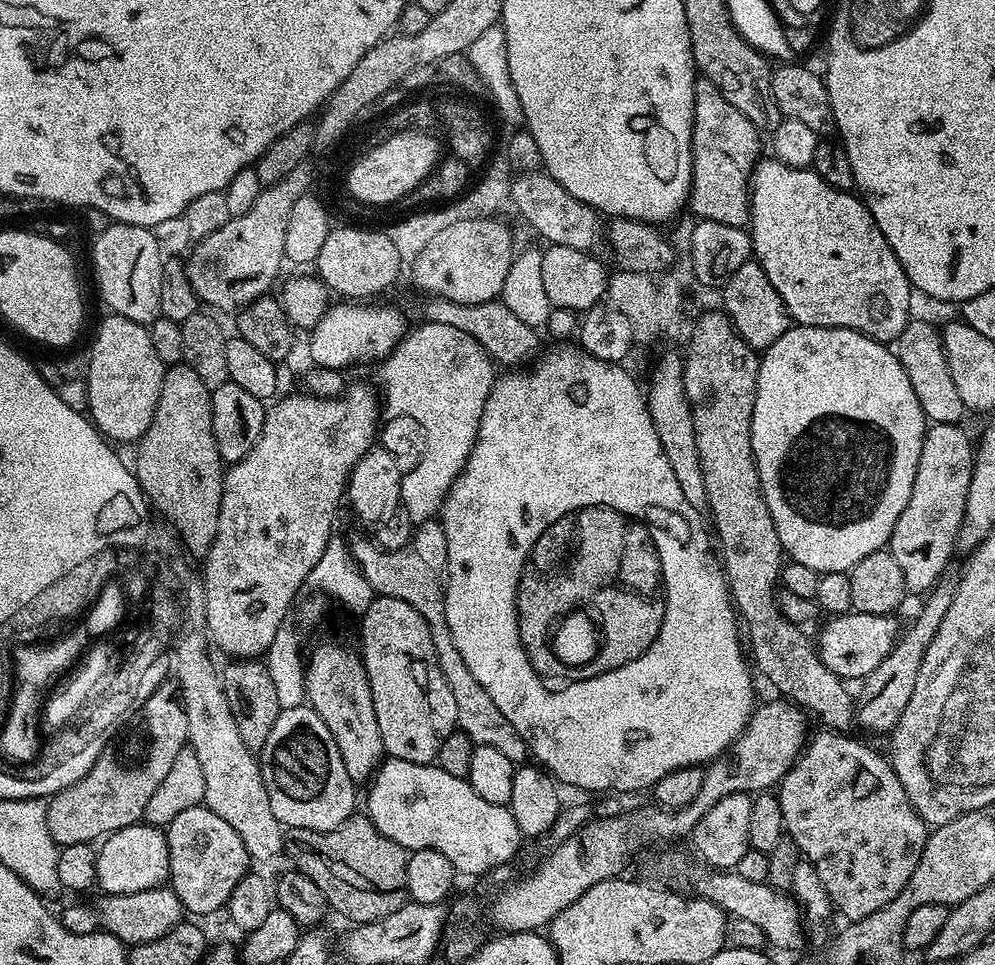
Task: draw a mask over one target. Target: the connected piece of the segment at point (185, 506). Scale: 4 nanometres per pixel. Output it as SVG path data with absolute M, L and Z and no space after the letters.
M183 362L171 365L162 378L162 390L158 394L158 406L146 434L135 445L134 471L147 503L157 513L165 516L167 527L178 537L181 545L193 557L203 557L218 534L218 510L222 506L222 486L226 465L218 454L218 446L212 429L212 394L194 374L190 365Z

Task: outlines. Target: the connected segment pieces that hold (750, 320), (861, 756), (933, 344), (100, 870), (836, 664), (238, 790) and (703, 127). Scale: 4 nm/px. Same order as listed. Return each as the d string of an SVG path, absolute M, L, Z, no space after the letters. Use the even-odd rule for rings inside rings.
M755 262L738 266L729 280L723 284L724 292L723 311L726 313L736 332L751 348L763 350L774 346L782 334L786 334L793 327L794 321L789 316L778 290L774 290L774 282L766 278L766 270Z
M820 731L824 732L811 737L800 757L780 779L778 795L787 839L794 841L801 857L818 870L833 909L841 912L845 921L851 922L881 910L901 893L918 866L930 832L908 801L902 782L898 782L891 763L885 757L883 760L874 749L848 736L852 734Z
M909 319L894 342L894 351L898 362L902 362L902 370L906 370L906 378L910 378L910 386L914 386L914 395L918 398L918 406L922 406L925 421L960 424L963 416L966 416L966 409L954 386L954 377L950 375L940 334L941 329L935 328L928 320Z
M147 822L131 824L122 830L105 836L96 853L96 884L101 893L113 896L114 894L138 894L138 890L159 888L169 879L168 867L170 854L168 853L168 838L163 827Z
M855 610L845 616L831 617L827 621L829 624L820 632L820 640L818 636L818 651L822 662L845 682L863 681L865 676L869 676L880 665L882 658L890 654L890 650L900 639L902 624L896 619L895 615L862 614Z
M180 652L174 661L174 676L186 710L188 744L202 766L202 778L206 778L203 807L238 830L238 838L242 838L242 846L246 846L253 861L272 860L284 852L285 829L274 818L274 810L270 810L270 794L266 794L259 759L242 742L226 694L223 690L210 692L206 664L213 664L213 657L202 656L200 662L188 662L188 654Z
M697 79L692 119L692 190L688 194L693 217L739 228L749 223L752 171L762 156L756 126L742 110L722 98L722 90L714 82Z

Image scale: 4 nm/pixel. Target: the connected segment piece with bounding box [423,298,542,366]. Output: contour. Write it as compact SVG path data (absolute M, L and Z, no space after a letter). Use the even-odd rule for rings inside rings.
M439 298L425 300L428 301L424 304L423 319L427 323L454 326L454 330L470 334L470 338L477 340L497 365L520 366L541 351L539 336L541 333L526 322L522 322L522 318L518 318L518 314L514 314L514 310L510 310L499 299L487 300L481 304L455 304Z

